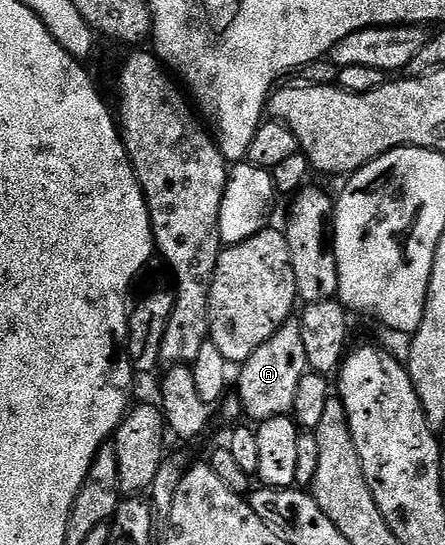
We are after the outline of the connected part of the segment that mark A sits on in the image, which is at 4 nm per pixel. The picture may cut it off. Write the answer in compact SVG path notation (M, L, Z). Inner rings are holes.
M288 320L272 338L261 344L261 348L257 348L257 352L253 352L253 356L249 356L249 360L242 362L238 370L237 397L244 415L255 418L256 423L282 414L290 415L293 400L297 400L297 384L301 384L301 376L309 373L298 321Z

